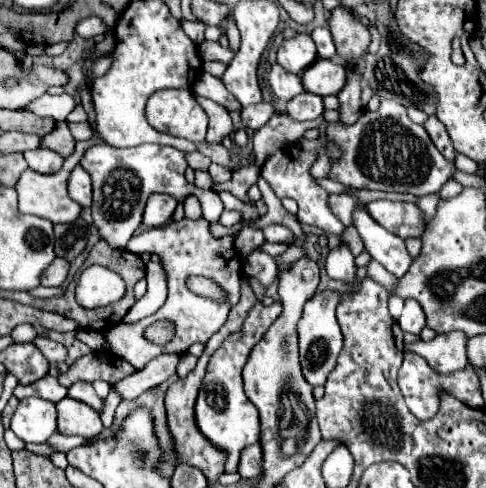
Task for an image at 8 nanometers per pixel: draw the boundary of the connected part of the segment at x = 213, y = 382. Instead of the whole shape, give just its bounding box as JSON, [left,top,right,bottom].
[195,300,283,472]

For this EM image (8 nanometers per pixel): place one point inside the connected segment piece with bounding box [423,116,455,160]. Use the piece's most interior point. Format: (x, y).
(435, 129)

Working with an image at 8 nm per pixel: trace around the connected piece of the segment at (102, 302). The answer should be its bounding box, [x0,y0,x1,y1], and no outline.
[77,265,124,308]

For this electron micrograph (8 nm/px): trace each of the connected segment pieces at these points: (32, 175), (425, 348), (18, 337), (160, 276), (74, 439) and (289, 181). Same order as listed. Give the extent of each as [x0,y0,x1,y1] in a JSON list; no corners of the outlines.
[[15,84,100,224],[404,330,469,374],[11,324,37,342],[123,262,167,322],[49,432,83,452],[261,142,345,236]]

